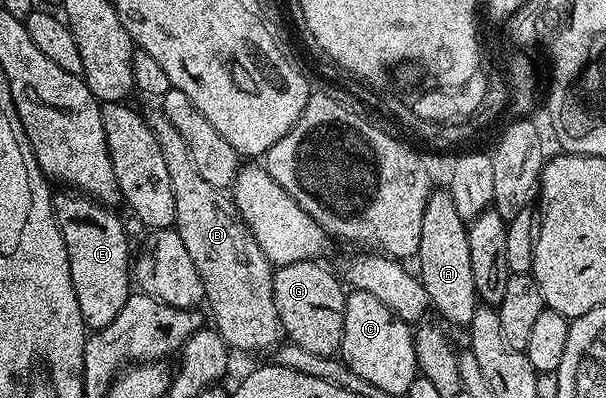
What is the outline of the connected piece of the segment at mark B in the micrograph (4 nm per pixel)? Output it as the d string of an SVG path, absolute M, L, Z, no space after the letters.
M154 107L151 113L147 112L145 121L155 135L160 151L164 155L165 166L168 167L173 196L176 199L173 228L184 241L185 250L188 251L189 258L196 265L200 279L203 280L204 301L206 305L210 304L210 313L214 316L213 328L223 337L231 350L243 349L246 353L258 353L261 349L273 350L284 337L272 289L275 266L271 265L264 251L260 251L260 243L256 243L252 231L238 214L238 208L234 206L233 200L223 190L212 187L212 183L207 183L200 176L200 171L196 171L196 163L192 163L192 151L188 151L188 143L184 143L180 131L172 127L169 119L162 114L161 108Z

